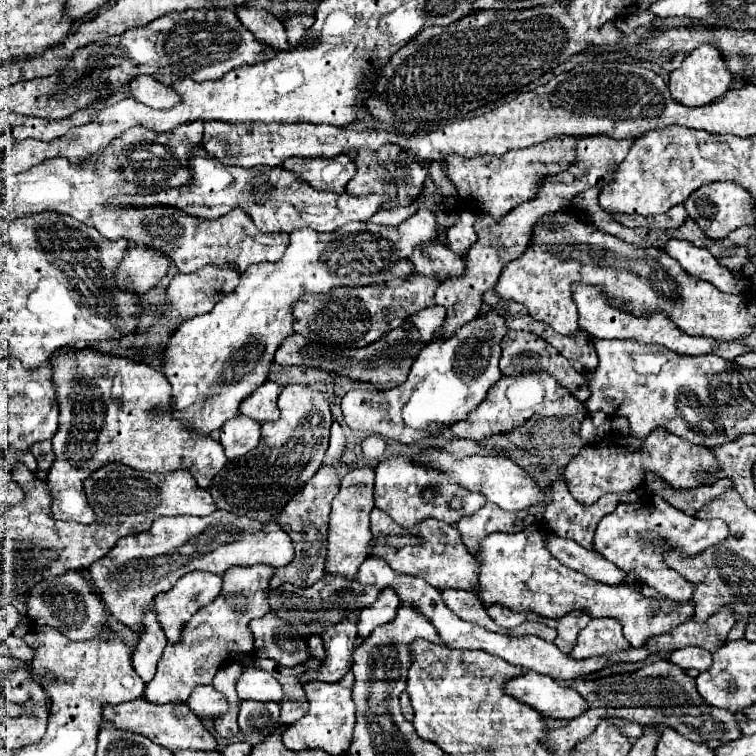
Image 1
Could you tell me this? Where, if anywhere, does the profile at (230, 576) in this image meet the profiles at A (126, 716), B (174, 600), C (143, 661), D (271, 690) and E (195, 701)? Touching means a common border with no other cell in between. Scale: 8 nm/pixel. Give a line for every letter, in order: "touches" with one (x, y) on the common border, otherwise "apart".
A: touches (162, 703)
B: touches (197, 611)
C: touches (156, 665)
D: touches (240, 653)
E: touches (193, 689)

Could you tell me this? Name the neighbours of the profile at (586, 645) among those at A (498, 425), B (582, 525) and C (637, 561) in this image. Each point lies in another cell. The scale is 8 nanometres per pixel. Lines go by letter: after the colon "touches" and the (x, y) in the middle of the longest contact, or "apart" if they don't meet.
A: apart
B: apart
C: apart

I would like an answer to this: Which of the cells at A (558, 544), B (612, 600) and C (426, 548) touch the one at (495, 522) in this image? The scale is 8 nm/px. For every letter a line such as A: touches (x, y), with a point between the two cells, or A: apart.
A: apart
B: touches (501, 532)
C: touches (462, 540)

